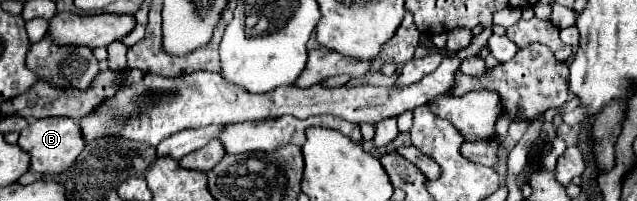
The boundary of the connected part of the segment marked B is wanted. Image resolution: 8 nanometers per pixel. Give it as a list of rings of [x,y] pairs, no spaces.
[[[53,117],[53,119],[35,119],[27,125],[27,129],[19,135],[19,147],[31,155],[31,169],[45,175],[61,173],[73,165],[77,155],[85,149],[83,133],[79,129],[79,123],[67,117]]]

